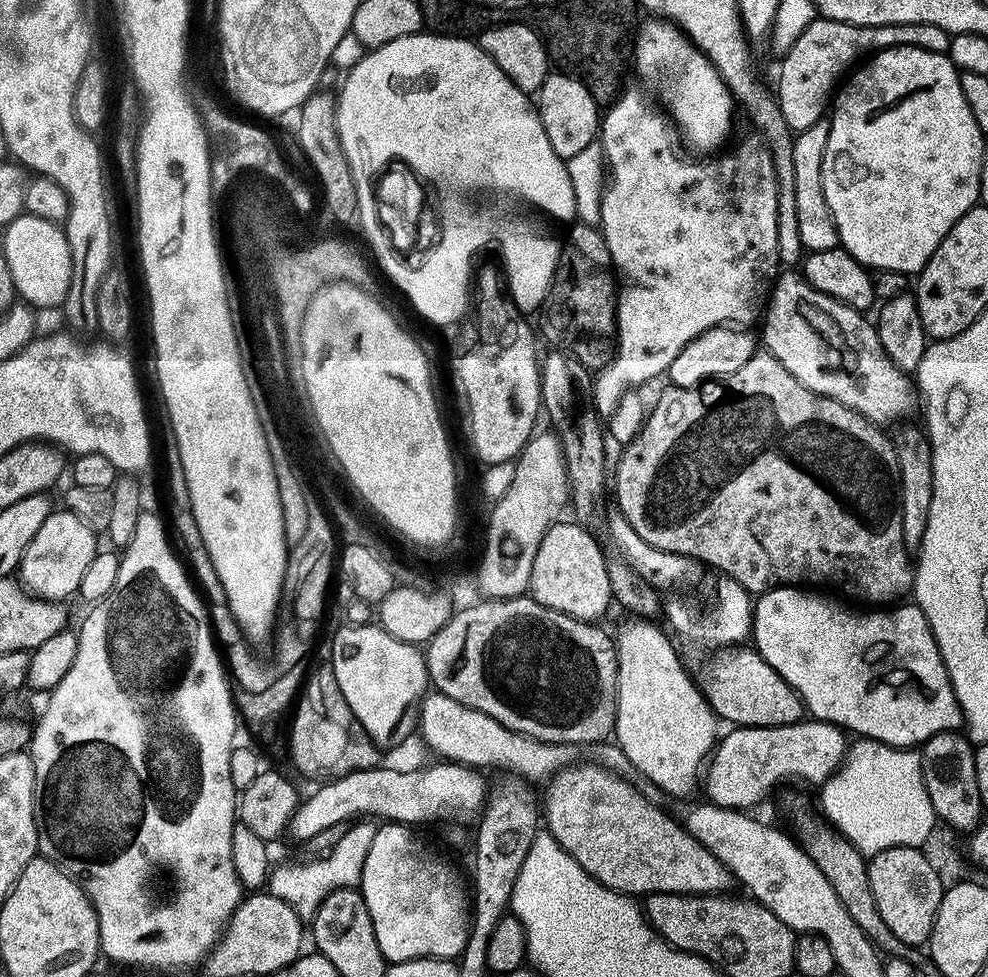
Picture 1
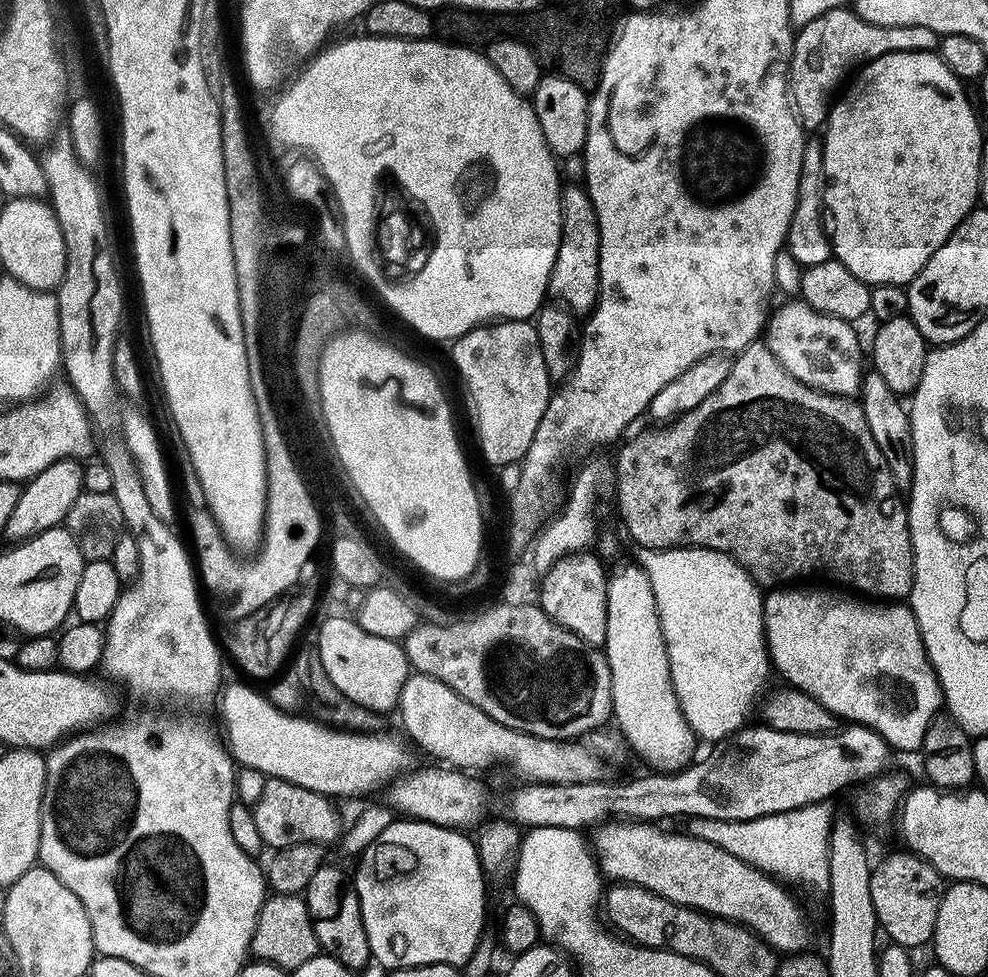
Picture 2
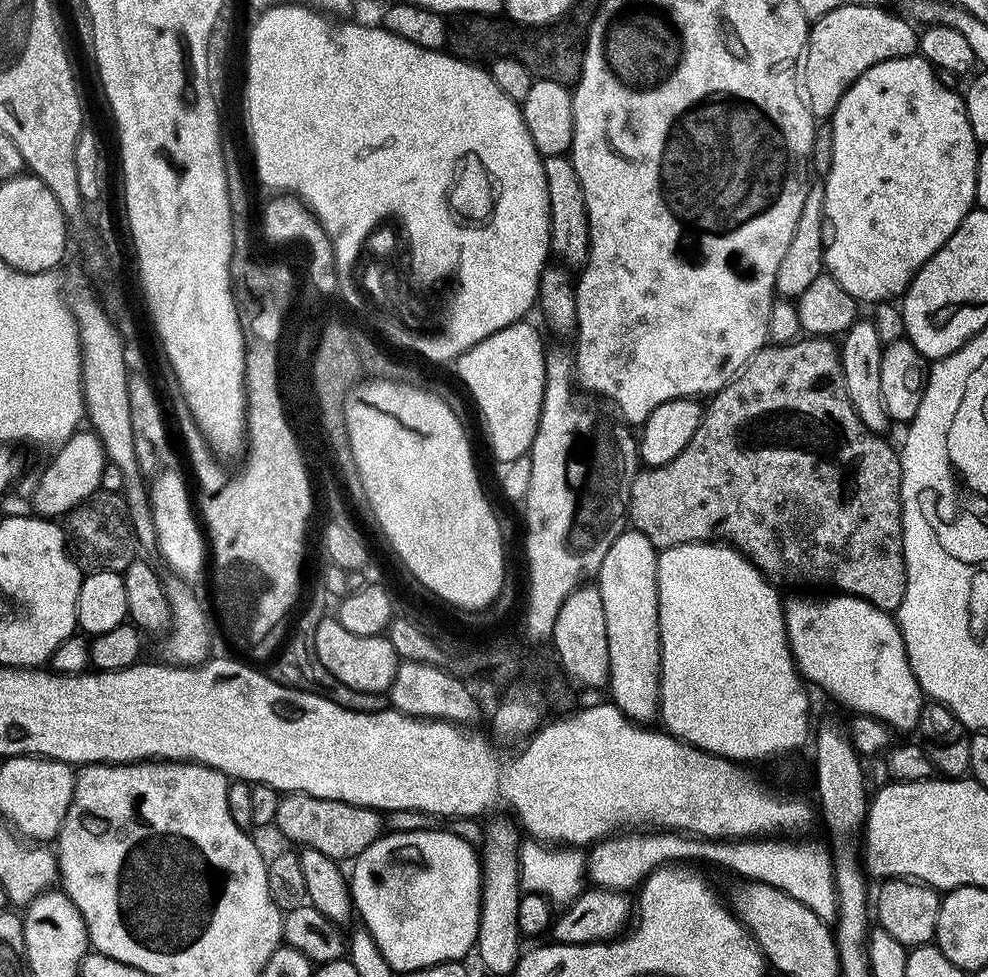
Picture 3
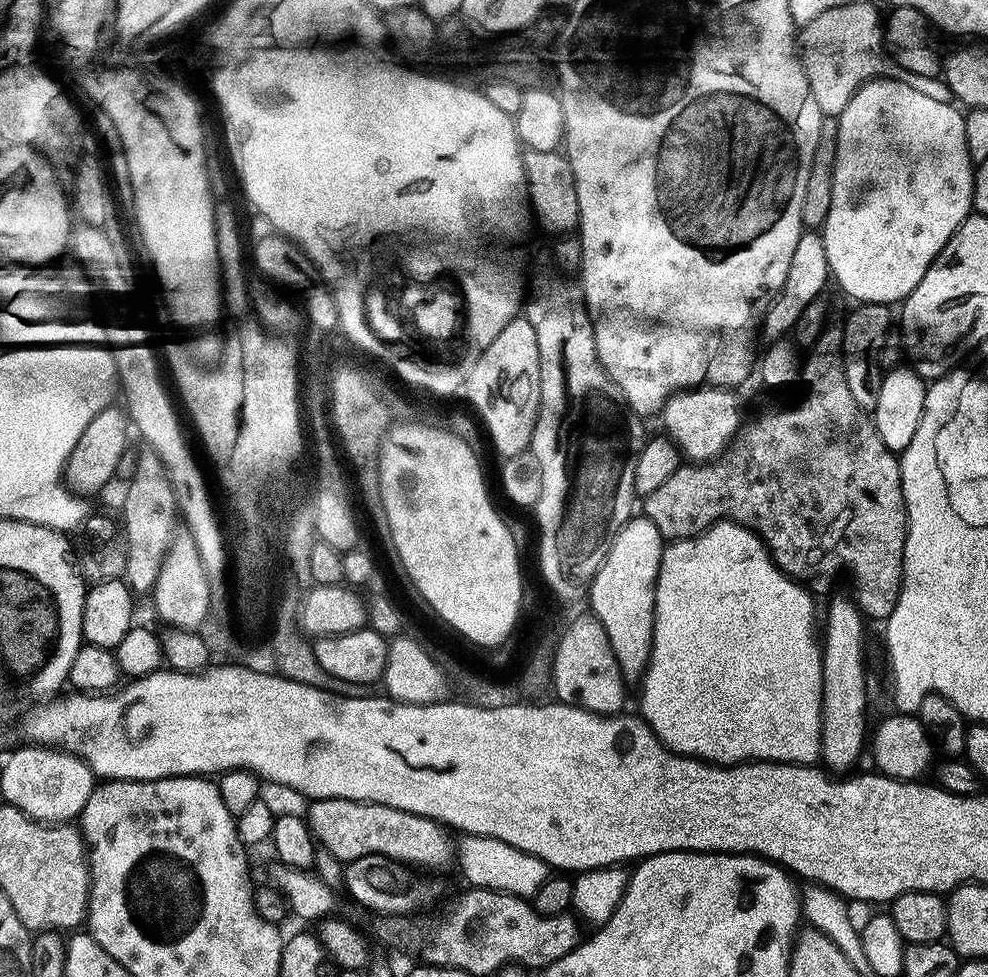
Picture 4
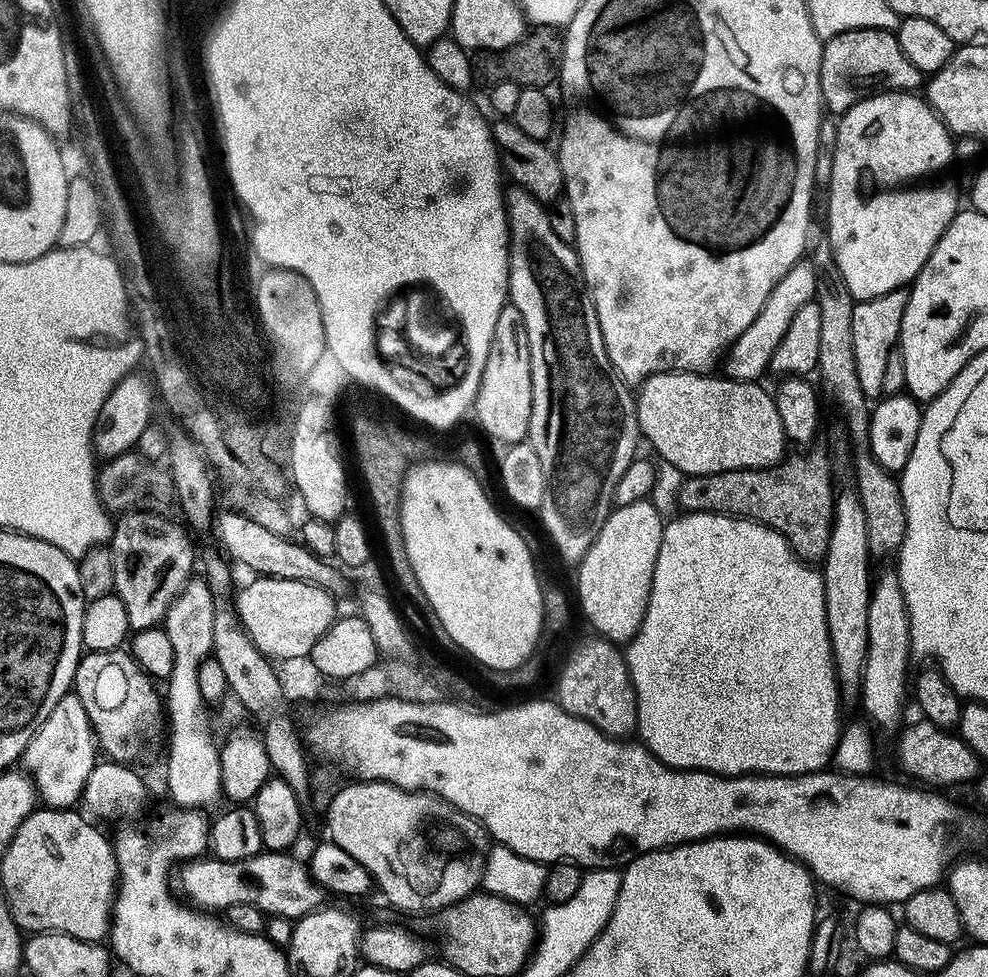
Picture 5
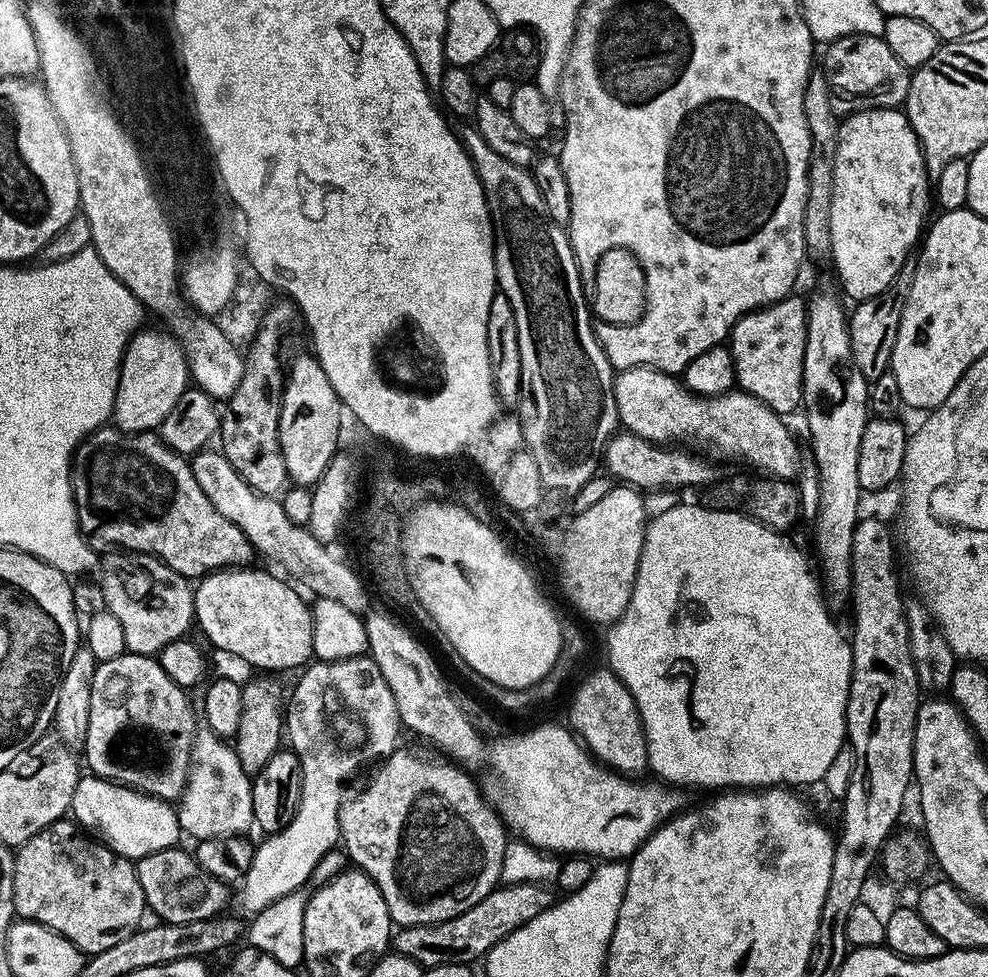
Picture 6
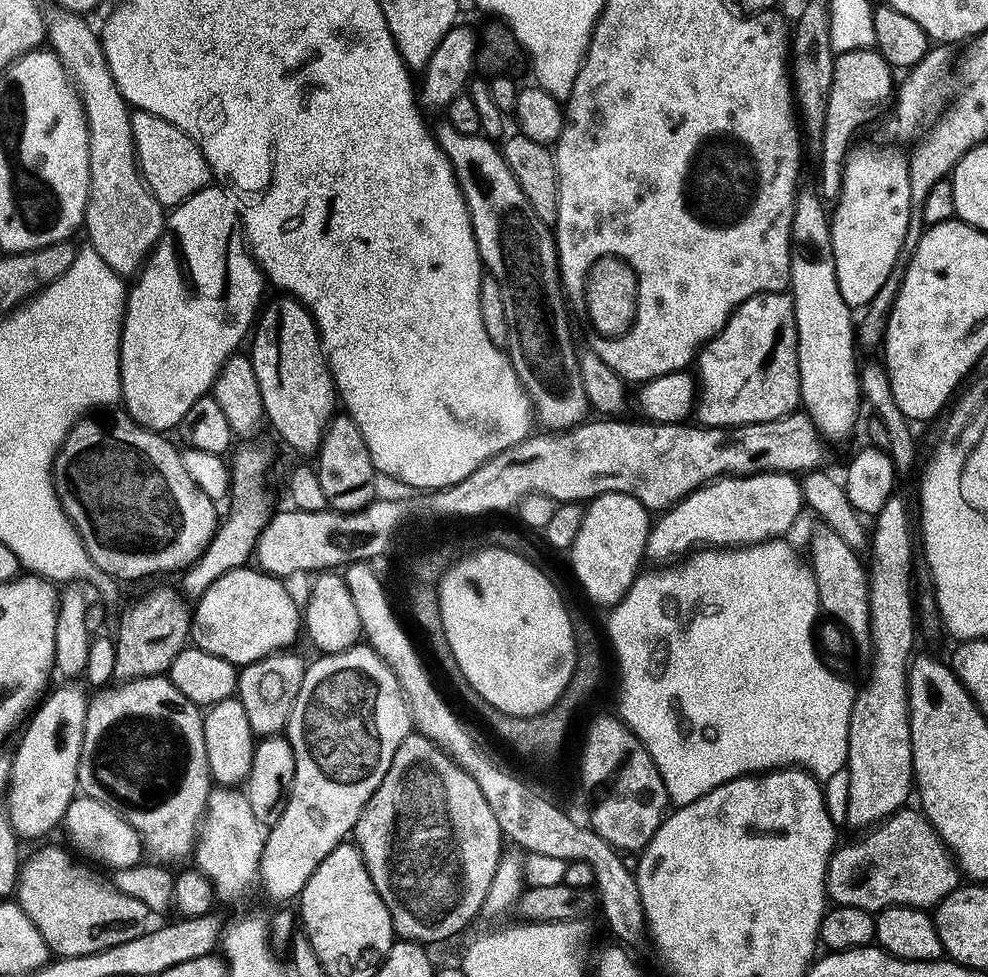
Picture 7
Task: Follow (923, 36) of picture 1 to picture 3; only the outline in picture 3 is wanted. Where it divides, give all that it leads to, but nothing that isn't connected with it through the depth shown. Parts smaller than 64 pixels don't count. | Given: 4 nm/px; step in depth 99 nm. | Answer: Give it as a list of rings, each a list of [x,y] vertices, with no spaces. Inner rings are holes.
[[[849,2],[815,17],[808,29],[808,44],[802,57],[802,92],[813,117],[831,117],[842,94],[870,66],[894,58],[917,55],[920,46],[918,28],[911,19],[903,20],[876,4]]]

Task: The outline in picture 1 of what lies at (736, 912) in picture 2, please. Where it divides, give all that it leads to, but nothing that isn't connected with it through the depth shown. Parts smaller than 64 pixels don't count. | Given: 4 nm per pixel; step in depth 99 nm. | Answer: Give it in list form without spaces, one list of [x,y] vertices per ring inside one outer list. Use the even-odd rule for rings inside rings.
[[[577,762],[556,773],[547,781],[548,793],[542,796],[542,820],[547,835],[552,836],[602,886],[625,896],[643,898],[653,892],[677,892],[687,896],[724,894],[734,884],[727,866],[698,838],[694,838],[675,815],[667,816],[659,804],[652,804],[636,789],[635,783],[625,780],[619,772],[595,762]]]

